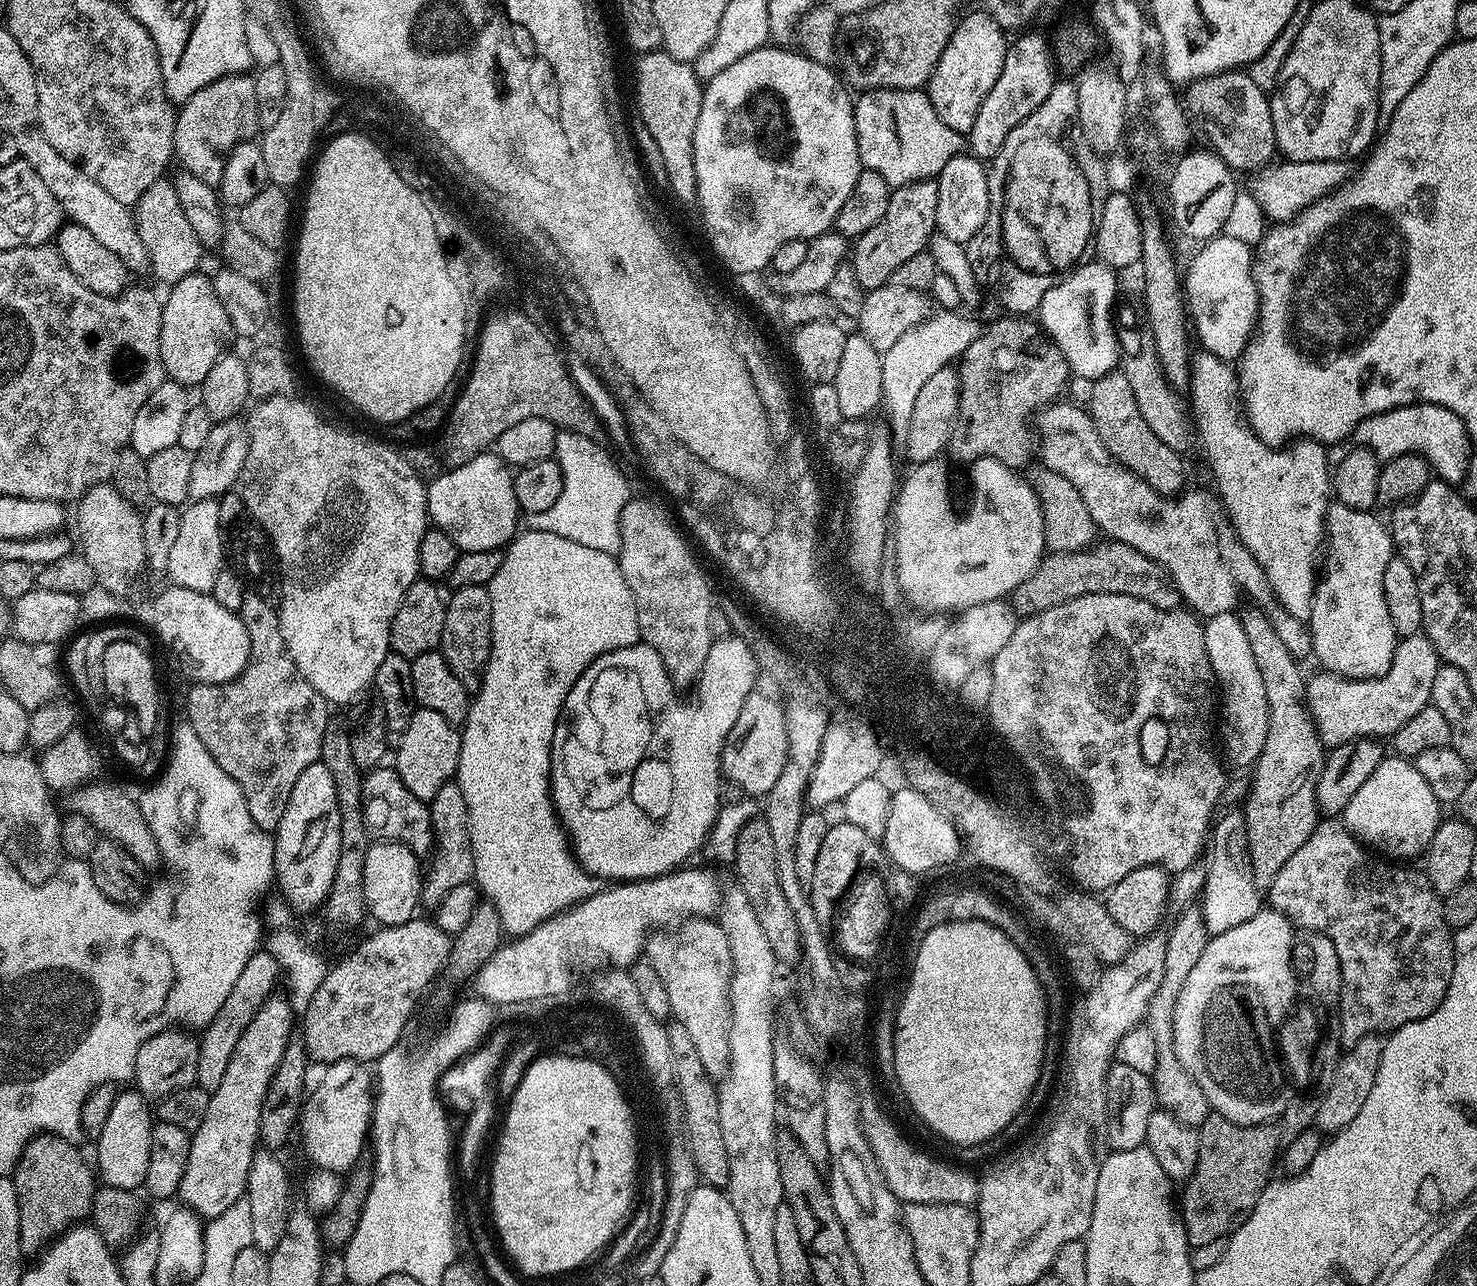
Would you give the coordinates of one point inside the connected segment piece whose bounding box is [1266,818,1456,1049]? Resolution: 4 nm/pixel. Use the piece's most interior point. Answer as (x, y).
(1396, 952)

